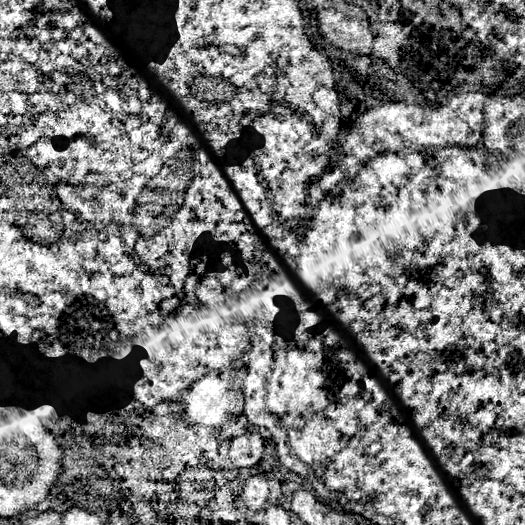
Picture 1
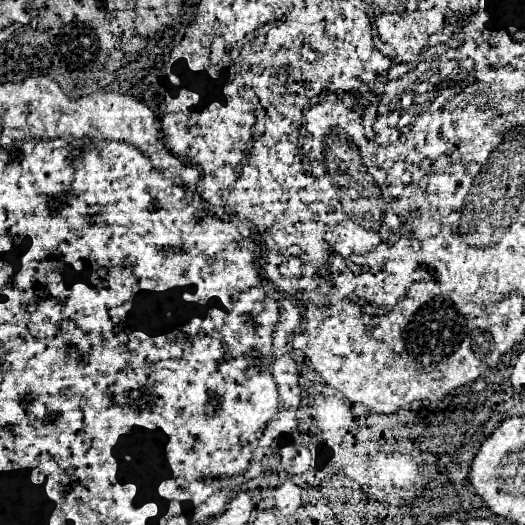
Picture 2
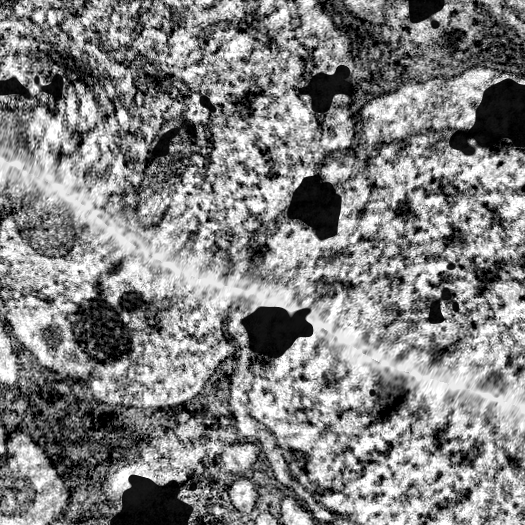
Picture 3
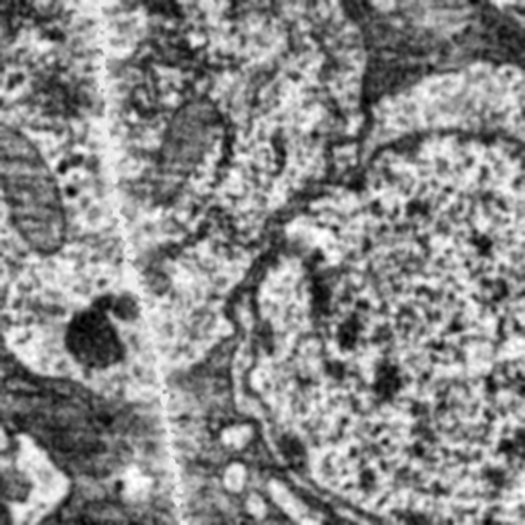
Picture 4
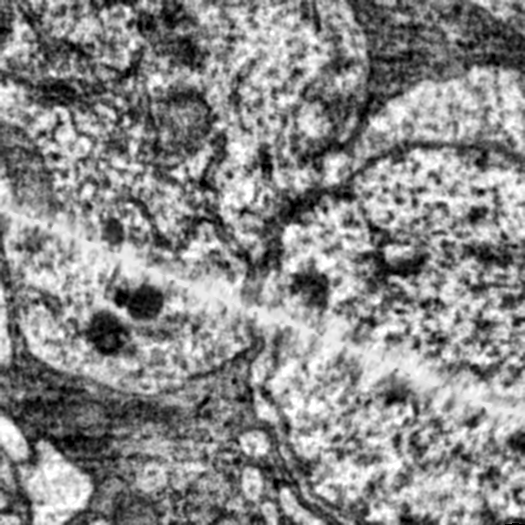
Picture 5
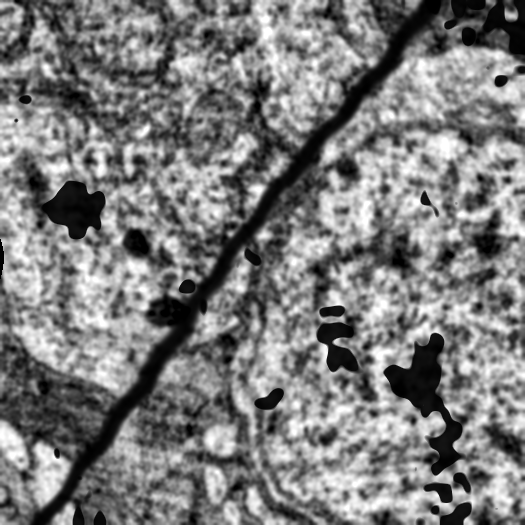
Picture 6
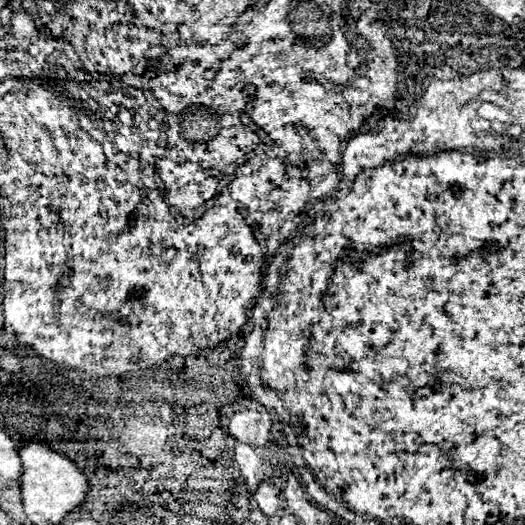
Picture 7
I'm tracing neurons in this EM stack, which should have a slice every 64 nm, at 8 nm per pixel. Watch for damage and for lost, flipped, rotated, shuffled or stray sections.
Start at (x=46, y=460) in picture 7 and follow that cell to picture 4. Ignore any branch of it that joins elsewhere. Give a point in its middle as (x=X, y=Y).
(x=30, y=484)

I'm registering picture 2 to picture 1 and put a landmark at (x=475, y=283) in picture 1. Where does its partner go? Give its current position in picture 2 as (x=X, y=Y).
(x=50, y=282)

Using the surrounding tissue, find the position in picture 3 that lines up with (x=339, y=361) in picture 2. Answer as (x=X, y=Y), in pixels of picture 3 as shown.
(x=190, y=369)

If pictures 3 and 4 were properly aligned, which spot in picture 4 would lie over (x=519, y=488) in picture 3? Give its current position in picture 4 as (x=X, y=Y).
(x=514, y=475)

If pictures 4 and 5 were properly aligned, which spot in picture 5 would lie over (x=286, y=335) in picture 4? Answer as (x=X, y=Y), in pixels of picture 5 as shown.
(x=301, y=346)

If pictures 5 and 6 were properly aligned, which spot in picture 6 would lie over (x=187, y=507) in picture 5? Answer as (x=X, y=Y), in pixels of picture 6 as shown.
(x=147, y=511)

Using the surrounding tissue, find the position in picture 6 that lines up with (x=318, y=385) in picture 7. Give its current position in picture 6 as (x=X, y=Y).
(x=305, y=387)

